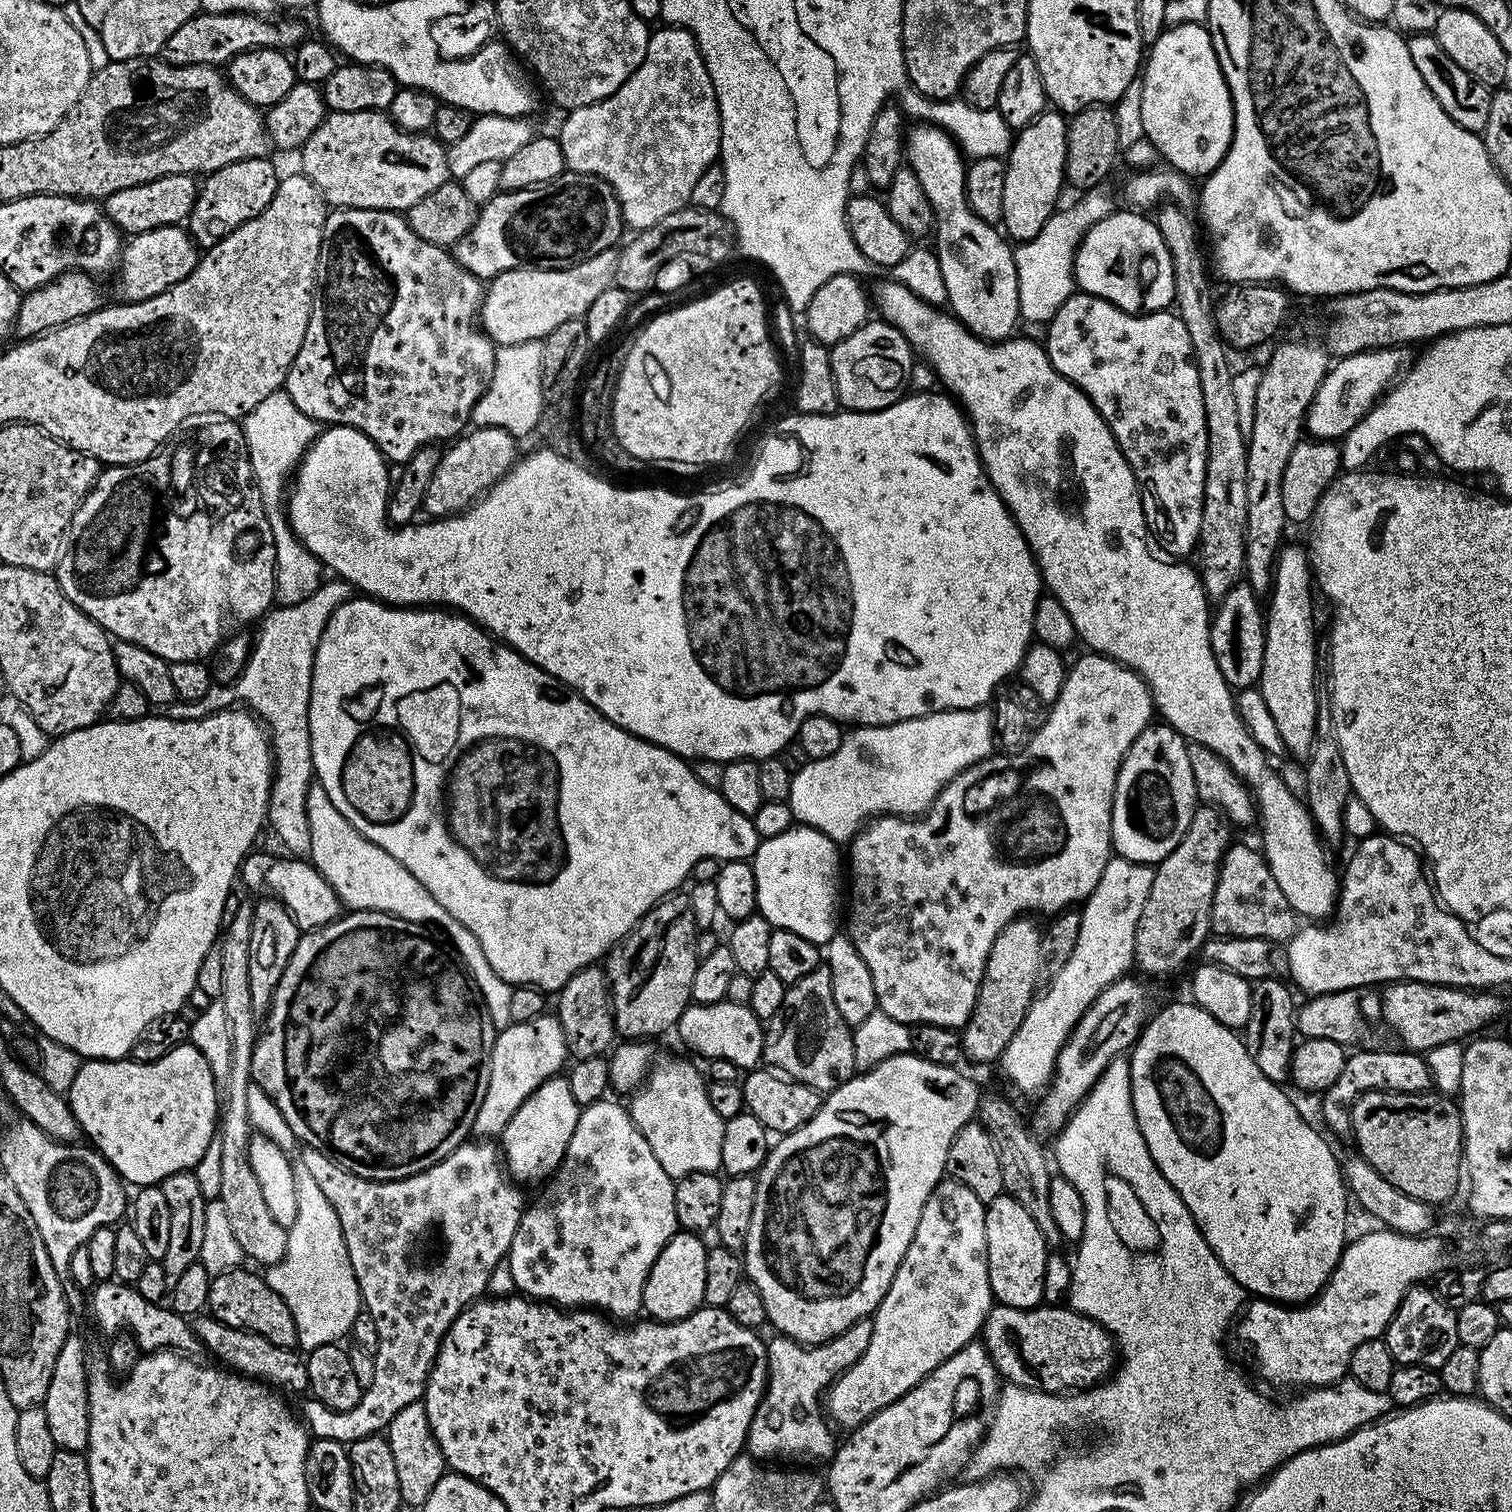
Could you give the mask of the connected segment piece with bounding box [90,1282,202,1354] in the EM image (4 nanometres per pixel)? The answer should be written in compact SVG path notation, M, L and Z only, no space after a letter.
M100 1282L91 1289L90 1295L92 1316L97 1326L107 1334L131 1330L145 1353L175 1350L181 1354L196 1354L196 1351L201 1351L201 1342L196 1337L193 1325L185 1317L179 1316L163 1303L146 1302L146 1298L142 1298L135 1287L121 1282Z

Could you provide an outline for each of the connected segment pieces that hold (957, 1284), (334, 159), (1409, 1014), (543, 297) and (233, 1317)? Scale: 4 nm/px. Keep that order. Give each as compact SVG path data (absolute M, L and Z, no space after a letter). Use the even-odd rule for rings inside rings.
M951 1178L941 1180L926 1206L922 1206L918 1230L914 1230L914 1238L898 1266L898 1274L894 1274L890 1290L886 1290L874 1313L872 1337L870 1346L866 1346L866 1354L846 1369L826 1393L827 1415L837 1425L840 1423L844 1430L857 1428L863 1420L870 1419L878 1410L890 1406L890 1402L902 1398L906 1390L918 1386L918 1382L946 1362L946 1358L977 1339L988 1311L994 1306L988 1277L988 1255L982 1247L982 1238L986 1234L985 1207L985 1201L980 1200L974 1190Z
M362 110L361 112L333 112L329 111L325 115L322 126L318 126L318 130L314 130L314 134L310 134L310 138L299 149L300 164L302 167L302 175L310 178L310 182L314 182L314 186L318 186L320 193L324 195L325 205L337 208L377 208L378 210L386 210L387 212L403 213L409 208L413 208L418 202L422 202L422 198L426 198L426 194L431 194L434 190L438 190L438 186L449 183L448 175L448 150L445 145L441 144L435 136L425 134L423 132L404 132L395 124L392 117L387 111L371 112L370 110Z
M1413 980L1393 982L1383 989L1380 1012L1392 1032L1409 1052L1426 1054L1434 1046L1464 1042L1479 1033L1483 1024L1496 1020L1504 1012L1503 995L1492 990L1448 988L1444 984L1423 984Z
M615 251L594 254L569 268L515 268L498 274L487 285L480 301L478 323L493 344L517 344L531 340L543 341L562 322L579 320L590 310L594 298L602 290L613 287L616 275Z
M244 1266L234 1267L228 1272L212 1277L207 1311L214 1318L218 1318L218 1322L226 1322L226 1326L262 1334L262 1338L266 1338L266 1342L274 1342L274 1346L295 1349L297 1347L296 1327L294 1318L290 1314L290 1306L282 1302L280 1295L269 1286L263 1275L255 1276L245 1268Z

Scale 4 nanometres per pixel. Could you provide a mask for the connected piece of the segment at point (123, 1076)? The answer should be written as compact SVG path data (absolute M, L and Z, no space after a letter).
M191 1042L177 1044L169 1047L167 1050L169 1052L165 1056L160 1056L157 1060L150 1061L149 1064L135 1064L132 1058L122 1060L85 1059L80 1065L78 1074L74 1074L74 1082L66 1094L70 1110L74 1114L74 1118L80 1123L81 1133L85 1137L89 1136L87 1139L90 1141L91 1147L95 1148L107 1160L108 1165L120 1175L121 1180L129 1185L156 1186L168 1176L195 1169L195 1164L207 1154L208 1147L211 1144L213 1147L214 1137L218 1132L218 1081L212 1077L212 1071L206 1062L206 1058L202 1058L202 1054Z

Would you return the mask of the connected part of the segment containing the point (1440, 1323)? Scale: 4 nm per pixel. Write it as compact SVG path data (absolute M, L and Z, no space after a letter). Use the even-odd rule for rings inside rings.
M1417 1286L1405 1294L1382 1338L1386 1346L1390 1346L1390 1354L1397 1365L1421 1364L1437 1370L1461 1344L1456 1310L1448 1306L1432 1286Z

